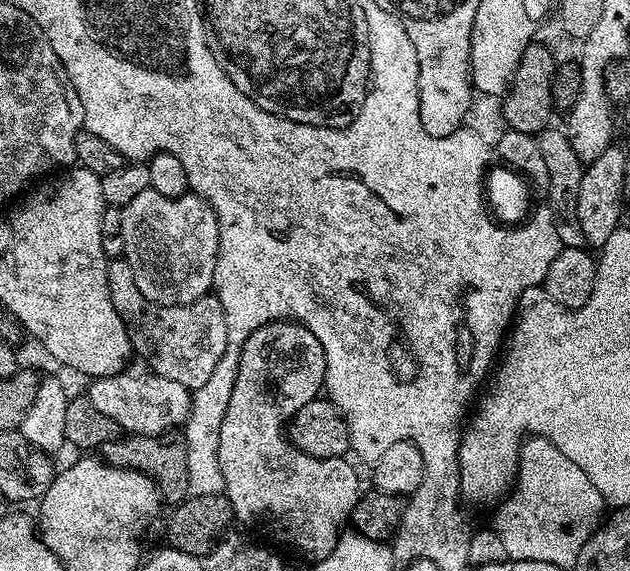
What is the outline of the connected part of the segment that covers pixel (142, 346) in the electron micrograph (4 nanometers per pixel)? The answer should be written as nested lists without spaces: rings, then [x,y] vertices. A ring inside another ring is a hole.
[[[125,257],[111,258],[106,272],[108,297],[112,297],[112,306],[126,322],[133,354],[137,358],[139,355],[153,374],[168,377],[168,381],[184,385],[191,393],[198,391],[200,385],[212,377],[220,356],[224,354],[224,345],[228,345],[228,321],[217,295],[207,293],[181,307],[165,307],[148,301],[148,297],[136,289]]]

